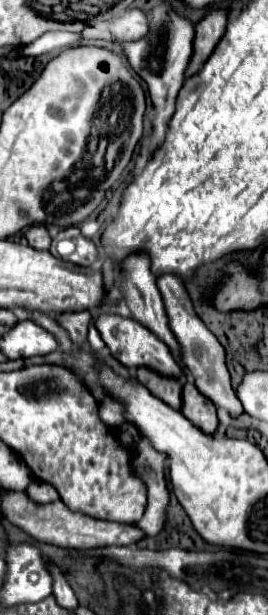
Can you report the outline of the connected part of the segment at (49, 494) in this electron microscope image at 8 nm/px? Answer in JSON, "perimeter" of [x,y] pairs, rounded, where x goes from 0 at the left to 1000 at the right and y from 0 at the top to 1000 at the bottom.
{"perimeter":[[[116,785],[101,792],[101,805],[116,805],[116,811],[146,818],[190,818],[220,811],[220,802],[183,785]]]}

